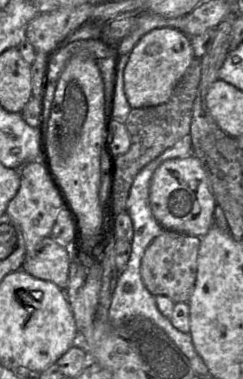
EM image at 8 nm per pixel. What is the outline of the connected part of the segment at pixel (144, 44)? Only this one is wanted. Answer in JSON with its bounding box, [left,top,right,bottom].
[124,27,194,108]

